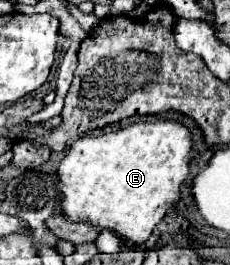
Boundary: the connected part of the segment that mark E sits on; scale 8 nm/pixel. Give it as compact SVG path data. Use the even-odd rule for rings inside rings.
M163 118L75 140L57 170L65 216L73 222L87 220L97 228L109 228L143 244L167 208L179 202L179 188L189 176L191 146L191 130L177 120Z

